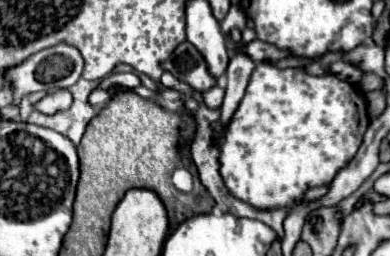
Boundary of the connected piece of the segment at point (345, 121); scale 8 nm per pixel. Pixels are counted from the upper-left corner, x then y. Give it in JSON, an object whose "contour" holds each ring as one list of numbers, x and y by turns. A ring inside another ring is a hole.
{"contour":[[258,63,252,77,250,77,250,83,246,87,246,93,238,105,238,109,234,111,230,123,226,125,224,129,224,137,220,139,220,175,224,179,224,185,228,189,228,193,260,211,270,211,270,209,288,209,288,207,294,207,298,201,304,199,306,191,310,187,320,187,320,185,330,185,332,179,336,177,336,173,340,169,344,169,356,155,358,147,362,145,362,139,364,139,364,133,366,133,366,125,368,125,368,117,366,117,366,105,364,105,364,95,362,91,356,91,354,85,350,85,348,81,342,81,338,79,334,73,326,73,326,75,310,75,306,73,302,67,296,67,296,69,280,69,272,63]]}

